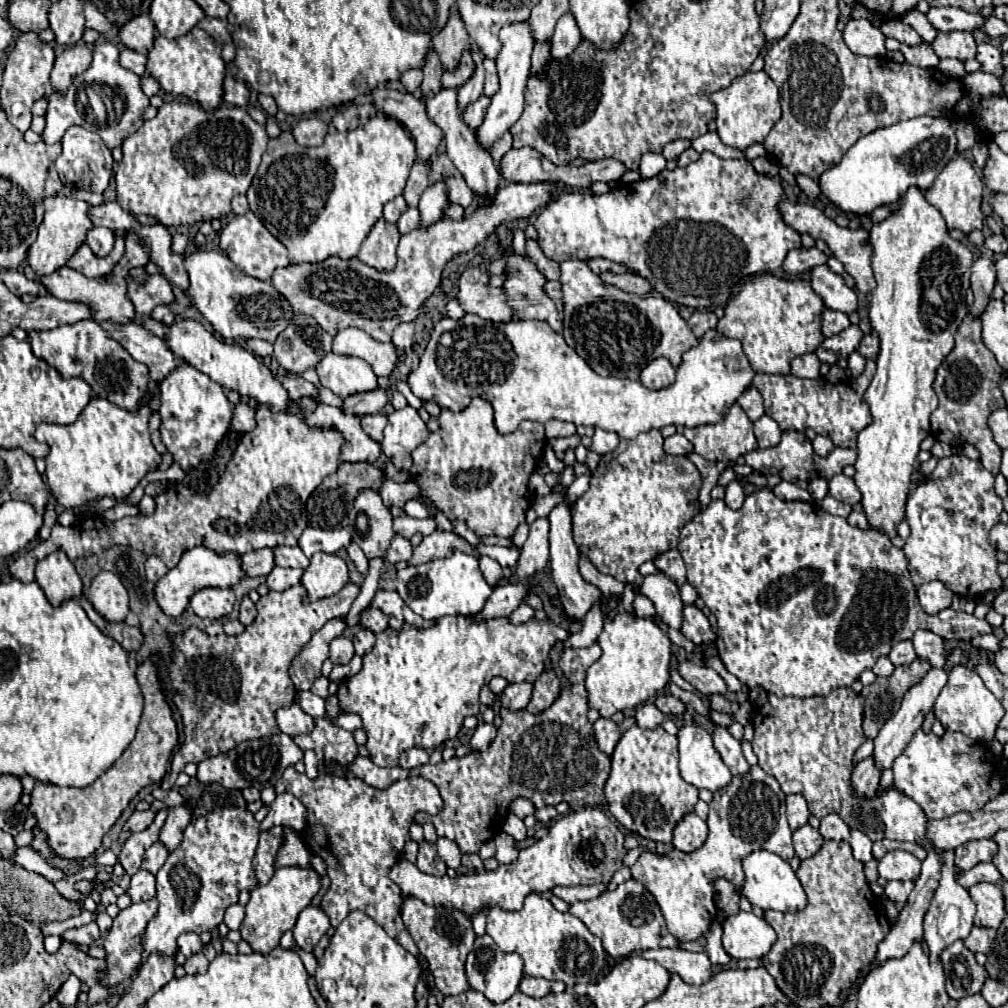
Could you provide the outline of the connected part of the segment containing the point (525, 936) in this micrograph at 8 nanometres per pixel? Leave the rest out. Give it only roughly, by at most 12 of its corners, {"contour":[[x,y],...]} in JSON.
{"contour":[[537,893],[493,907],[487,935],[531,977],[593,983],[605,951]]}

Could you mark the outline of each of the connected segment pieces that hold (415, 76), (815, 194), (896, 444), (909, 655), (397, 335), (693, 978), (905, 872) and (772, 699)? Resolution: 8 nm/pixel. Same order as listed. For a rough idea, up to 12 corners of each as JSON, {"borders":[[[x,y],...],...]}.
{"borders":[[[409,69],[403,73],[401,83],[409,93],[421,85],[423,71]],[[805,175],[797,177],[801,191],[817,201],[821,195],[819,185]],[[917,187],[871,229],[853,479],[895,537],[973,255]],[[911,641],[897,643],[889,659],[895,667],[915,659]],[[403,323],[393,333],[393,345],[407,349],[413,343],[413,323]],[[643,949],[639,955],[677,973],[689,985],[713,975],[705,953]],[[891,851],[879,861],[879,877],[915,881],[921,861],[907,851]],[[773,693],[753,753],[817,819],[929,847],[927,815],[897,789],[859,799],[863,697]]]}

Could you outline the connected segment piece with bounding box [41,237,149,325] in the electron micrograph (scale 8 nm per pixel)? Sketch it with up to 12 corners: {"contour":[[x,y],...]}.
{"contour":[[125,237],[125,255],[103,277],[61,267],[41,277],[51,295],[79,301],[95,321],[137,319],[127,273],[147,249]]}

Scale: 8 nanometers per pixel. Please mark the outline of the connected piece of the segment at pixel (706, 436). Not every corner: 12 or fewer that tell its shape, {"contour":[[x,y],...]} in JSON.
{"contour":[[735,403],[715,425],[685,429],[707,461],[757,449],[753,423]]}

